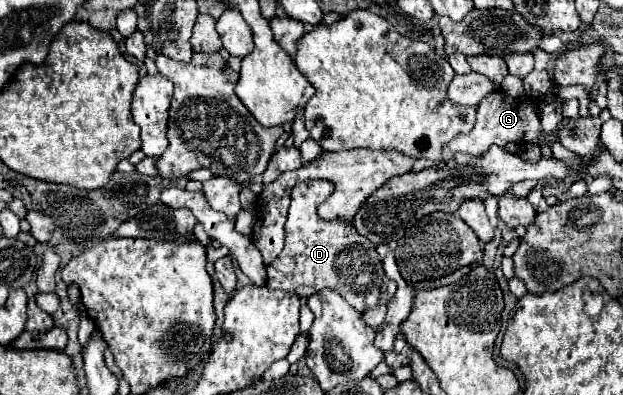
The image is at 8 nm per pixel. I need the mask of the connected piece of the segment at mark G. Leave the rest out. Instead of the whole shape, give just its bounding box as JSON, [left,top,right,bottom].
[448,92,562,156]

